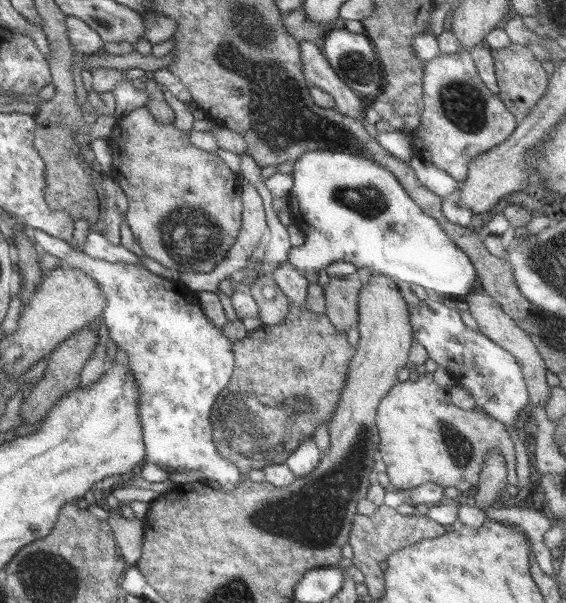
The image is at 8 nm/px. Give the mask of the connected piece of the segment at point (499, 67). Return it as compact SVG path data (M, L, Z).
M510 44L504 49L491 49L494 54L495 72L498 74L498 98L517 119L525 118L548 91L549 76L542 63L533 55L531 49L520 44Z

